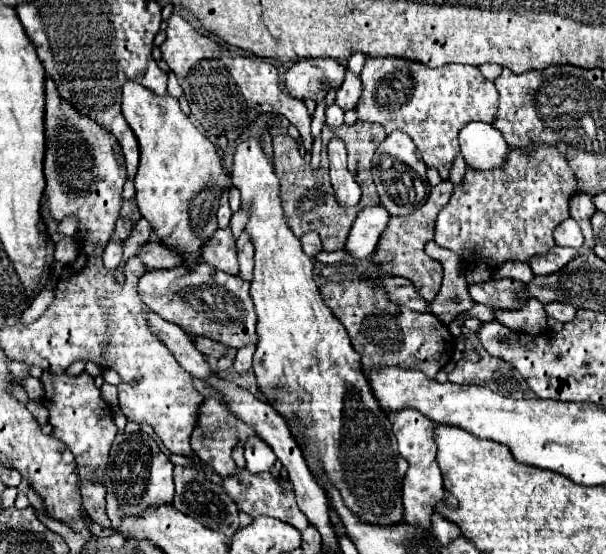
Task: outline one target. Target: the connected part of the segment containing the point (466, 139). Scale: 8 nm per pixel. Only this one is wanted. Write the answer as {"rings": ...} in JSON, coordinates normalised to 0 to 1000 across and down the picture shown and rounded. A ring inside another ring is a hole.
{"rings":[[[799,220],[769,224],[759,235],[759,267],[769,300],[782,307],[832,303],[842,271],[832,245],[812,224]]]}

